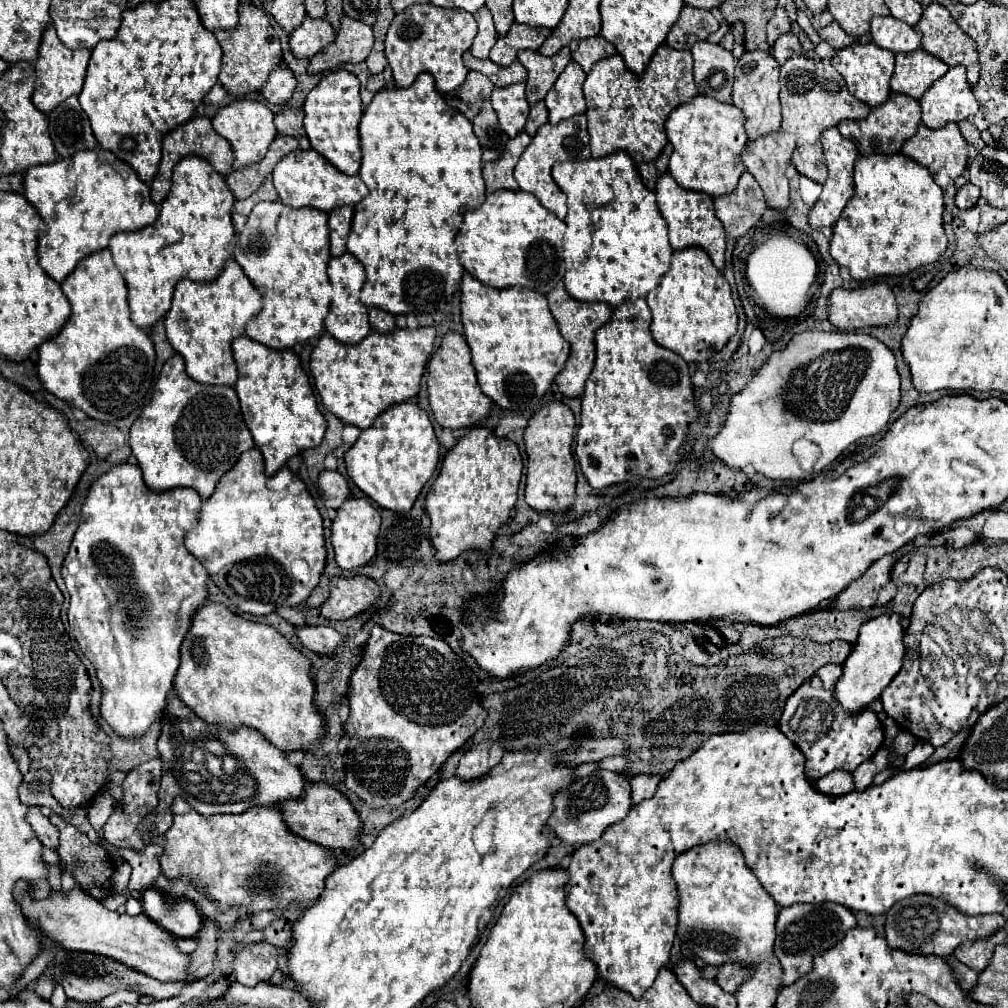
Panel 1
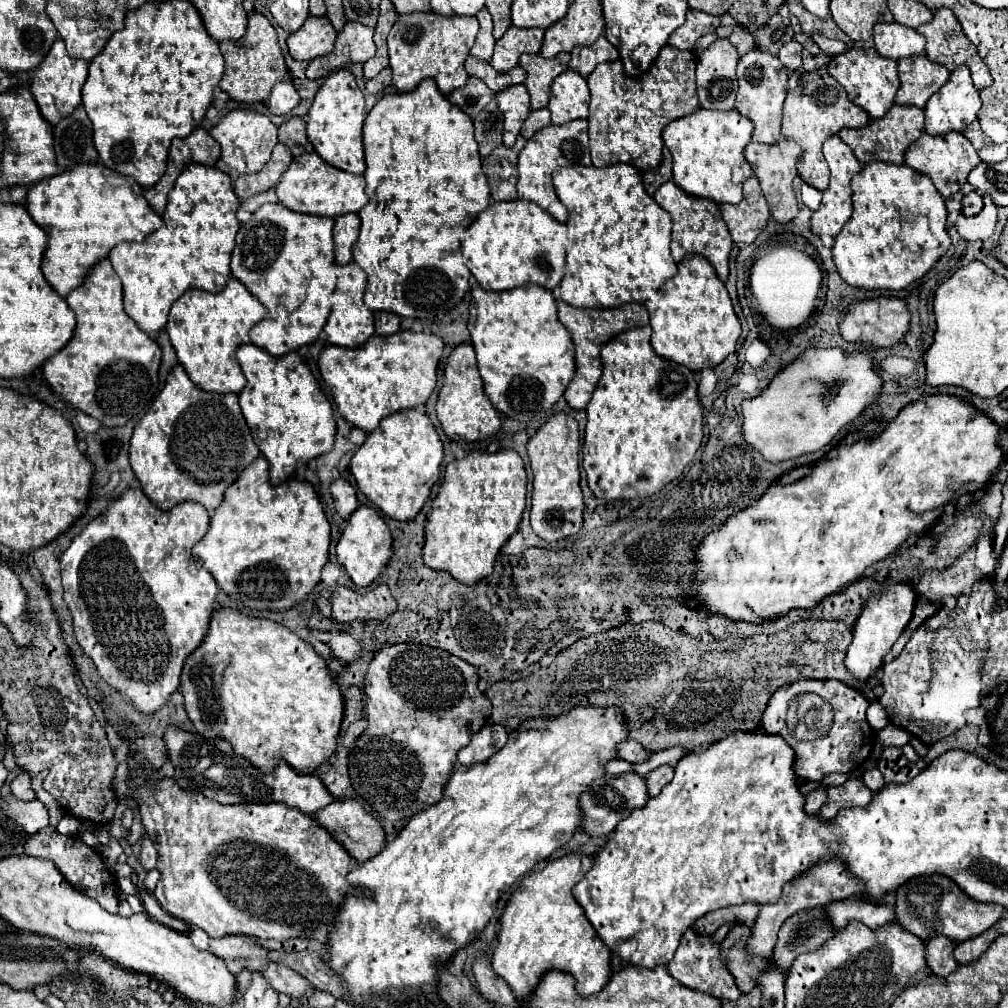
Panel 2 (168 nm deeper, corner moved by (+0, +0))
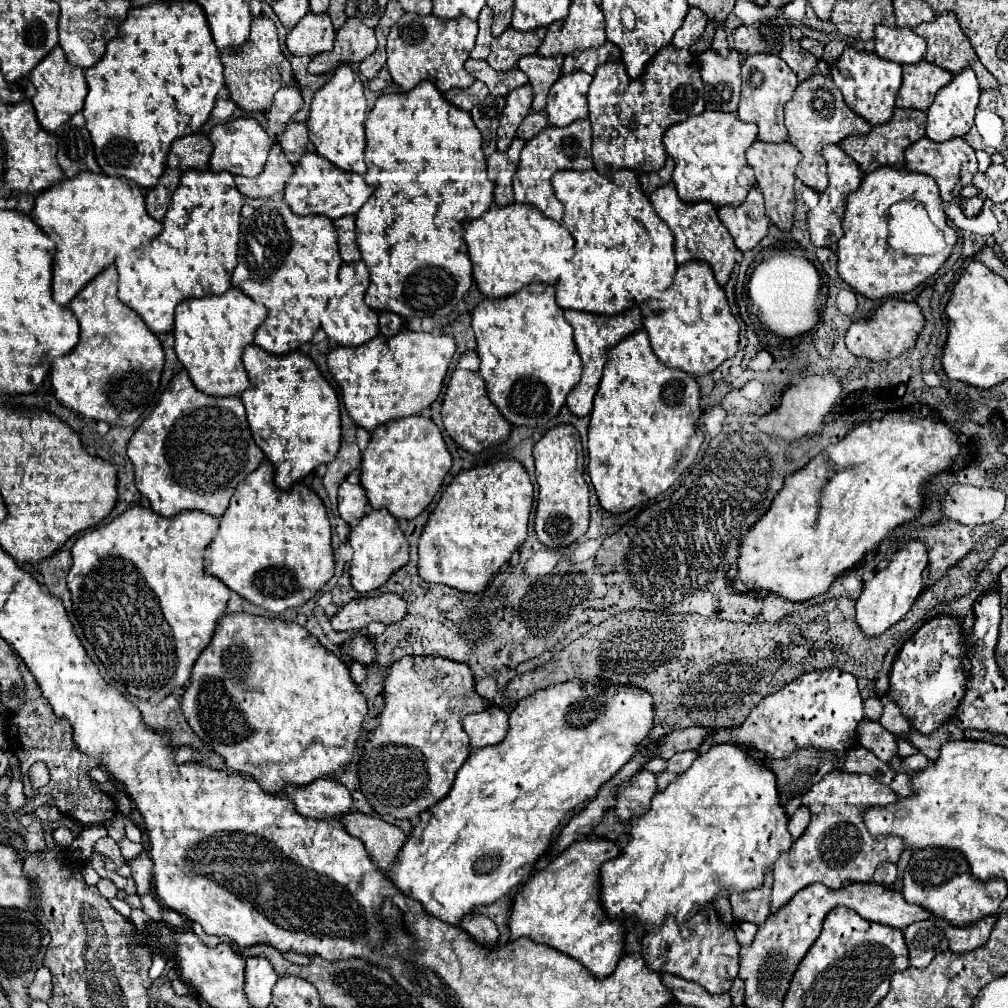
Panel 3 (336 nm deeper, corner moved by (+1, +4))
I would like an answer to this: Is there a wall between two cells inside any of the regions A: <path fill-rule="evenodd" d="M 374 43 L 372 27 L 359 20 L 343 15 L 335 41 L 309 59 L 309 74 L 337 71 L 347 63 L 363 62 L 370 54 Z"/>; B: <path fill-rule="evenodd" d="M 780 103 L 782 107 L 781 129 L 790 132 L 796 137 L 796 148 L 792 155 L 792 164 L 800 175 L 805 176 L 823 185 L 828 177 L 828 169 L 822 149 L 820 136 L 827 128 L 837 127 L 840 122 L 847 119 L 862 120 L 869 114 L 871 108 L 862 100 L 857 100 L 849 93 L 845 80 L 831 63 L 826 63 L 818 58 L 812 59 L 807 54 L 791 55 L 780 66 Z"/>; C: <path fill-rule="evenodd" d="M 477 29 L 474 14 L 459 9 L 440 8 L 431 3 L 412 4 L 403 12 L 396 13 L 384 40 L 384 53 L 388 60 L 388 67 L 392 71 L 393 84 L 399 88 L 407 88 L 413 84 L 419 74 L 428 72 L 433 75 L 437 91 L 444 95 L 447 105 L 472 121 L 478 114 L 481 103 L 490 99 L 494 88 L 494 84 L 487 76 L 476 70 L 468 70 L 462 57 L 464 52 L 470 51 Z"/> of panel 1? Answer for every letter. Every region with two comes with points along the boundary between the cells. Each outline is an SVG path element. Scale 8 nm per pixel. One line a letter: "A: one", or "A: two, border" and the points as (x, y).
A: one
B: one
C: two, border (468, 70), (465, 79), (444, 95)

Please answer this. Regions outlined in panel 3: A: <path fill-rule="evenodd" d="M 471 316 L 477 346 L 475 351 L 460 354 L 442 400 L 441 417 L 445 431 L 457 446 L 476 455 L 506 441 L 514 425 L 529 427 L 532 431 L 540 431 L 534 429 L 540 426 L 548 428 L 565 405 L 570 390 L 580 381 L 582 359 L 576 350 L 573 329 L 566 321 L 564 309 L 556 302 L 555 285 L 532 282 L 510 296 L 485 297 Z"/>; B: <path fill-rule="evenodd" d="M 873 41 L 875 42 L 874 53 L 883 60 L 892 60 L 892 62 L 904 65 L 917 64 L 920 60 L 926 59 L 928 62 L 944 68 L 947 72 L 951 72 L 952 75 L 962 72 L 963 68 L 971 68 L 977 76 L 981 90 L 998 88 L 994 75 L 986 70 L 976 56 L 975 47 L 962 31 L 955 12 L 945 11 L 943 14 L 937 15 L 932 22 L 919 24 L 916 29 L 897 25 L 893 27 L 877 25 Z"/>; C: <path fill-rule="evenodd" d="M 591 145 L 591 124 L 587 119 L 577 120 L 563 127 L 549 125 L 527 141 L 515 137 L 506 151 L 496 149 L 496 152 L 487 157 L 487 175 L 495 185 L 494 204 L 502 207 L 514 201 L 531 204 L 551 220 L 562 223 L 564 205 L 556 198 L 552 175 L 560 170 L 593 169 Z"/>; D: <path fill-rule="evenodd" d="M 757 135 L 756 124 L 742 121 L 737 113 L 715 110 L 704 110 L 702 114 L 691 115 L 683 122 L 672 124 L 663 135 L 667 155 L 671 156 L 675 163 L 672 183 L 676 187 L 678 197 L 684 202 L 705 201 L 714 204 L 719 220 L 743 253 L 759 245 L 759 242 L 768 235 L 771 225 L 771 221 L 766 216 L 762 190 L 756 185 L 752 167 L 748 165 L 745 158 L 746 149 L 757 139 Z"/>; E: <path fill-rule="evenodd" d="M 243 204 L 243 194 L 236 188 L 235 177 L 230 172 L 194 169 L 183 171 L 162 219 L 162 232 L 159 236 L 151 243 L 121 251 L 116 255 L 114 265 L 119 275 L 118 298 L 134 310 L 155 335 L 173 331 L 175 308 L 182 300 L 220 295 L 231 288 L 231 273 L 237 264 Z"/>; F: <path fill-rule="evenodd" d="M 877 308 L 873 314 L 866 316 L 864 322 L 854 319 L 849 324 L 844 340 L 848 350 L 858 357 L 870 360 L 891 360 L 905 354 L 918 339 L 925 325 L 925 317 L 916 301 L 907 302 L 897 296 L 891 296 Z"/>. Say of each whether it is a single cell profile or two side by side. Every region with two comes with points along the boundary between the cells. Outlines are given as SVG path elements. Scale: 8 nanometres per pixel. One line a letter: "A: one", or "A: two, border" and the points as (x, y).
A: two, border (475, 351), (479, 357), (478, 373), (483, 380), (489, 400), (513, 425)
B: two, border (914, 29), (913, 31), (926, 42), (924, 58)
C: two, border (525, 141), (520, 150), (517, 166), (511, 180), (515, 200)
D: two, border (755, 185), (748, 190), (739, 204), (722, 205), (717, 208)
E: one
F: one

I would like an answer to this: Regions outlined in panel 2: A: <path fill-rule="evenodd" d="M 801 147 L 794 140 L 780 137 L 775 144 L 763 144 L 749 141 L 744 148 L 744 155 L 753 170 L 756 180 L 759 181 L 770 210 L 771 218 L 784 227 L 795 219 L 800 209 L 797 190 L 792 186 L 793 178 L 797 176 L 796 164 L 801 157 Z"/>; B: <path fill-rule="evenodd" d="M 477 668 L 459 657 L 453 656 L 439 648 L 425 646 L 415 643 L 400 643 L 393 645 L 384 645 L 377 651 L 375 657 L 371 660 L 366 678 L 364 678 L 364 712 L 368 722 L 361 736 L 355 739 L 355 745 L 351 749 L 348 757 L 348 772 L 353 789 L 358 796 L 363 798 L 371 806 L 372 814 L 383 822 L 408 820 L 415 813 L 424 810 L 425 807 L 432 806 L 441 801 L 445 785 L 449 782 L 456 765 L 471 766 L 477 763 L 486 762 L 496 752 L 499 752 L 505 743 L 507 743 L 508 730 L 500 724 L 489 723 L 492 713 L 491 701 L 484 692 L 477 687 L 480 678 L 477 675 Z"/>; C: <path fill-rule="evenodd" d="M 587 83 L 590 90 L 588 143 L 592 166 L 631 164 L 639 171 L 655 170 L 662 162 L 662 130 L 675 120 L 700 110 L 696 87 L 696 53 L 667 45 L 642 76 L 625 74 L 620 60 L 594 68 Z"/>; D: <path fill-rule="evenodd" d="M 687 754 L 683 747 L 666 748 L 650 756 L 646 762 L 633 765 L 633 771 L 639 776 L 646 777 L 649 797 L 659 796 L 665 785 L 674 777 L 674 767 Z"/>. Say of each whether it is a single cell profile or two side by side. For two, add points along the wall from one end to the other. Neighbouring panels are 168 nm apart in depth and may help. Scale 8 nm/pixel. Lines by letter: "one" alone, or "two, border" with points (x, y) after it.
A: one
B: two, border (488, 723), (470, 735), (468, 742), (457, 754), (457, 763)
C: one
D: two, border (673, 767), (667, 764), (659, 765), (646, 777)

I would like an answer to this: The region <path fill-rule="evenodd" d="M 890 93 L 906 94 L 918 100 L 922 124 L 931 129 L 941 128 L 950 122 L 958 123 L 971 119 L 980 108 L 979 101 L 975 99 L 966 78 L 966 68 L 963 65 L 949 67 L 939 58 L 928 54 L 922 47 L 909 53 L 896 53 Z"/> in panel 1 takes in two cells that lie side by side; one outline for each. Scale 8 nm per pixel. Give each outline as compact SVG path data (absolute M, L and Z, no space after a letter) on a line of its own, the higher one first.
M922 47L895 56L890 93L906 94L920 100L927 89L949 71L949 65L928 54Z
M963 65L950 67L946 74L925 91L918 102L922 124L931 129L971 119L980 108Z

